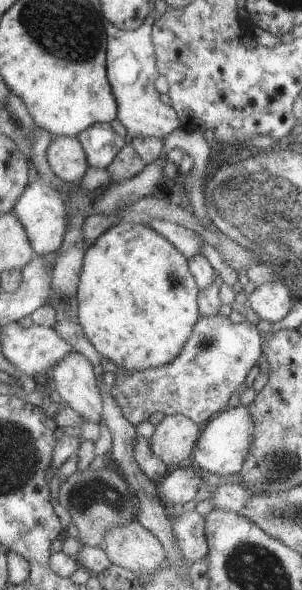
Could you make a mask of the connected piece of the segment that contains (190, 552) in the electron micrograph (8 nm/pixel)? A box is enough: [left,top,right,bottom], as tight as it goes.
[172,510,210,563]

